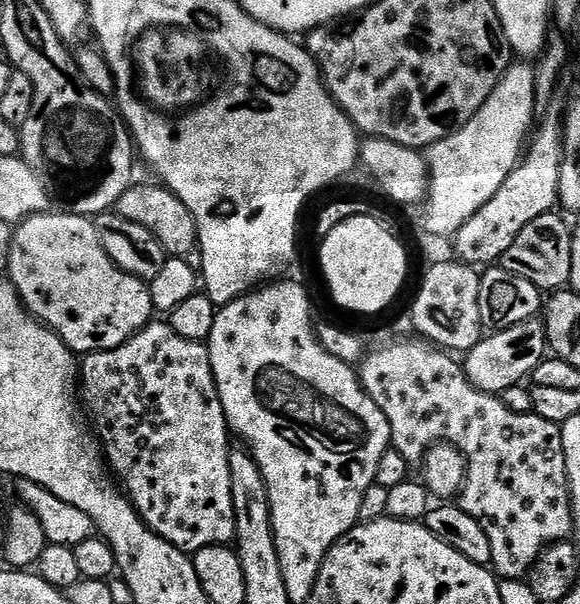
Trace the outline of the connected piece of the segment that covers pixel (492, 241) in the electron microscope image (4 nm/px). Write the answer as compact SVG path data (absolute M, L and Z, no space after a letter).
M552 109L542 116L534 132L533 142L526 148L519 165L513 168L509 177L505 177L505 185L501 185L493 198L481 209L477 209L477 213L473 213L473 217L469 217L469 221L465 221L465 225L461 225L461 229L453 236L455 251L459 254L456 256L462 262L469 263L476 269L498 264L503 254L509 250L509 245L517 241L521 229L529 225L529 221L537 221L537 217L552 214L556 210L560 202L564 120L564 116L560 112L558 115L557 111Z

